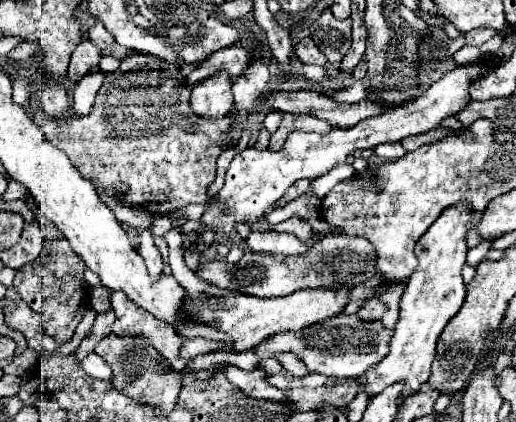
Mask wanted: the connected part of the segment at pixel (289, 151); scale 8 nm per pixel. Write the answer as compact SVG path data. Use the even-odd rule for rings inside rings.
M482 59L476 63L466 63L446 73L440 81L430 85L420 97L408 101L402 107L390 109L382 115L368 117L350 129L332 129L328 135L292 131L282 147L282 151L258 151L254 147L238 153L228 171L224 187L206 203L202 215L202 225L210 227L216 235L236 235L236 223L256 223L266 215L268 209L286 193L286 189L298 179L316 179L318 175L328 173L338 163L346 163L348 157L358 149L372 149L378 143L394 143L404 137L426 133L438 127L446 117L460 113L470 103L470 85L482 75L492 73L496 67ZM224 207L224 209L222 209Z

